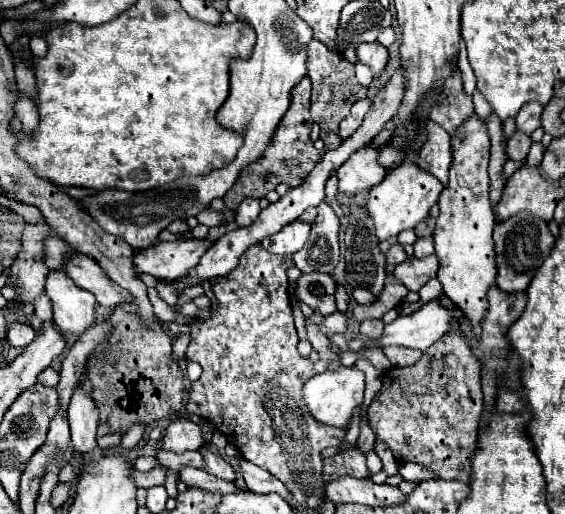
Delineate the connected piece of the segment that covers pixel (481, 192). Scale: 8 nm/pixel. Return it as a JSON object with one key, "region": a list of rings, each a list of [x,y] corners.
{"region":[[[474,113],[474,119],[462,123],[462,131],[450,137],[452,165],[448,175],[448,187],[440,193],[434,243],[440,259],[438,279],[444,287],[444,295],[450,297],[470,319],[474,335],[480,335],[480,321],[486,313],[486,293],[496,283],[494,263],[494,213],[488,199],[488,133],[484,121]]]}

